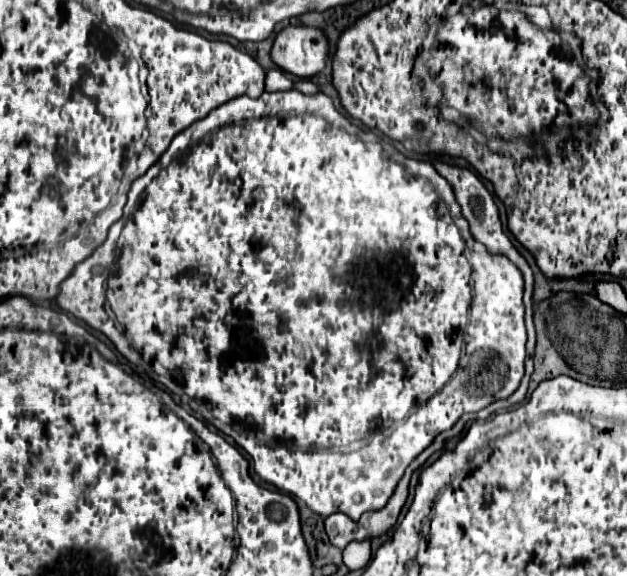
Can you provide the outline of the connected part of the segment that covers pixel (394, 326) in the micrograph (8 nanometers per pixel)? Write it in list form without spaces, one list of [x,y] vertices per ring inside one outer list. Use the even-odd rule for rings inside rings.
[[[264,91],[258,99],[250,99],[248,95],[242,95],[216,107],[204,119],[192,123],[190,127],[174,137],[168,150],[158,159],[158,163],[152,165],[145,175],[132,183],[123,209],[123,216],[126,217],[111,226],[108,239],[86,261],[82,261],[74,269],[74,273],[60,285],[60,293],[55,298],[61,311],[76,319],[82,319],[94,331],[104,333],[130,363],[136,361],[136,353],[138,353],[140,359],[150,363],[158,373],[162,373],[164,369],[164,373],[170,373],[170,377],[178,377],[182,391],[190,399],[198,401],[200,407],[204,407],[204,401],[216,401],[210,405],[206,403],[210,417],[204,417],[204,419],[210,421],[224,435],[232,437],[236,445],[240,445],[254,459],[254,469],[260,475],[260,479],[282,489],[282,493],[302,499],[314,513],[322,517],[328,517],[340,511],[348,515],[352,521],[358,521],[364,511],[382,509],[388,503],[398,481],[404,475],[404,469],[434,441],[438,433],[452,429],[454,423],[464,413],[476,413],[496,399],[508,399],[520,385],[520,379],[524,375],[524,359],[526,359],[522,273],[506,257],[492,257],[484,249],[484,245],[480,245],[478,241],[472,241],[468,233],[468,223],[464,221],[460,213],[460,205],[456,205],[452,187],[431,163],[400,155],[394,149],[392,142],[386,142],[375,131],[369,130],[369,136],[363,136],[358,133],[358,129],[360,127],[351,125],[350,119],[345,114],[338,113],[334,109],[332,99],[328,99],[322,92],[308,97],[298,91],[276,91],[276,93]],[[398,215],[400,215],[400,225],[406,227],[406,231],[412,231],[412,239],[392,237],[394,231],[396,233],[400,231]],[[300,293],[308,293],[308,297],[316,297],[316,301],[328,303],[328,325],[324,325],[324,329],[312,329],[312,325],[316,325],[316,309],[320,309],[320,303],[308,305],[304,297],[300,297]],[[106,301],[110,303],[110,309],[114,311],[116,321],[120,323],[124,333],[120,333],[114,321],[108,317],[104,309]],[[464,327],[466,327],[466,337],[464,337],[464,351],[462,351],[460,329]],[[456,361],[460,361],[458,373],[456,373]],[[460,371],[464,371],[470,389],[464,389],[464,377],[460,377]],[[378,421],[380,421],[380,435],[374,435],[378,429]]]

